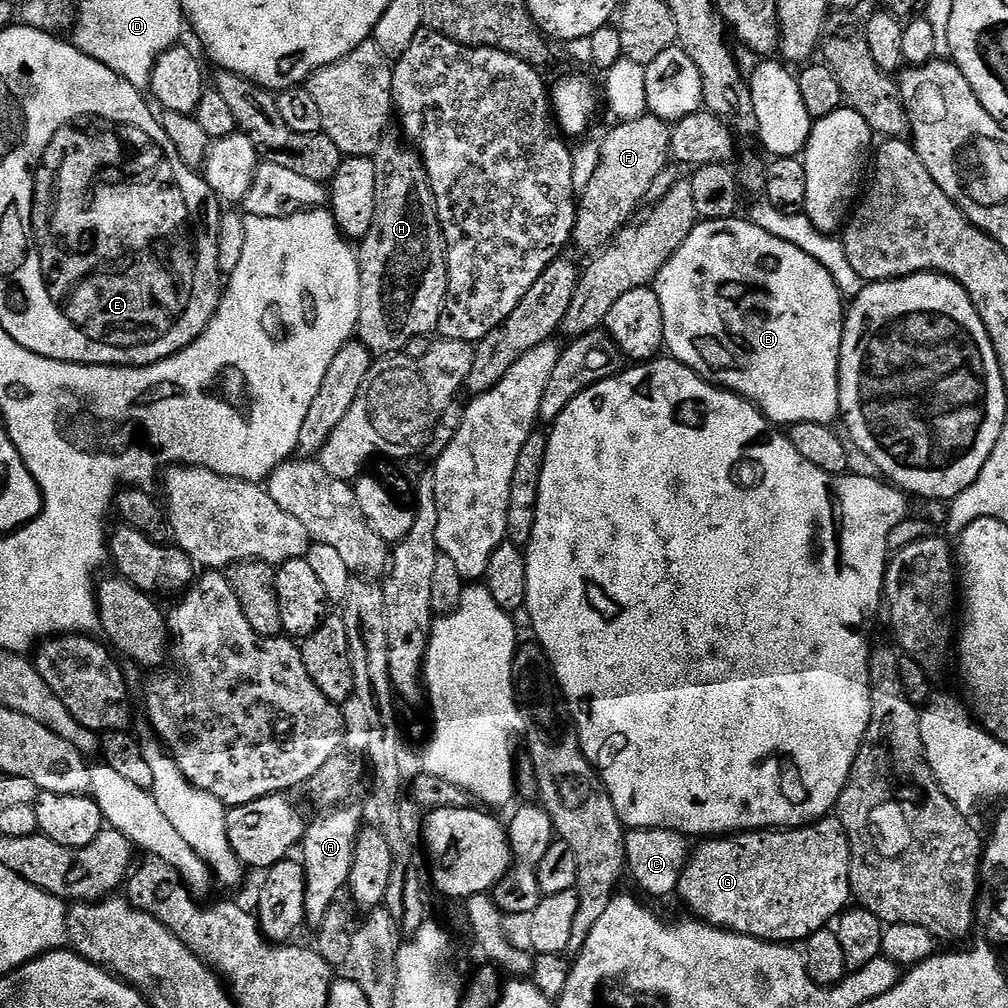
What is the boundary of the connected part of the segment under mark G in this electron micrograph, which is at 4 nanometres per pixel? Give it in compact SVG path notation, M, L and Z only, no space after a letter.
M825 818L809 824L803 828L786 828L783 830L757 830L754 832L741 832L729 834L723 838L708 838L703 841L700 849L693 851L688 857L688 865L680 879L678 896L684 899L691 915L713 928L722 928L726 932L737 932L743 936L752 936L755 940L771 940L773 942L796 942L792 940L807 941L814 933L827 929L849 907L853 899L852 883L850 882L850 866L852 865L852 851L848 845L848 835L844 833L842 822L838 818Z

